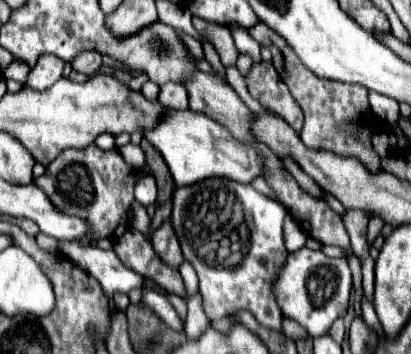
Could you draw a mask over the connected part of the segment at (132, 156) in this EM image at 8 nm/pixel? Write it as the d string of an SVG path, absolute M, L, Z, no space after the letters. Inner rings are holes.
M126 144L124 148L120 148L120 154L124 156L124 160L134 166L134 168L144 168L146 166L146 156L144 150L136 144Z

